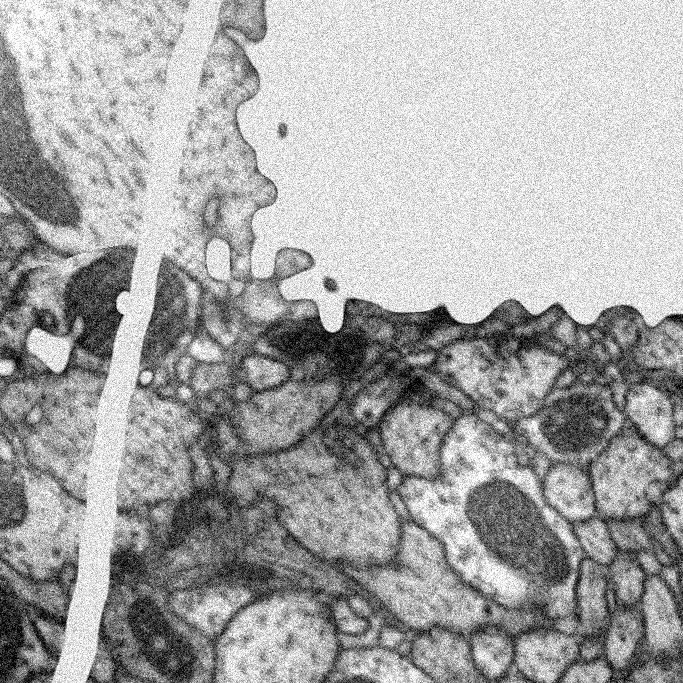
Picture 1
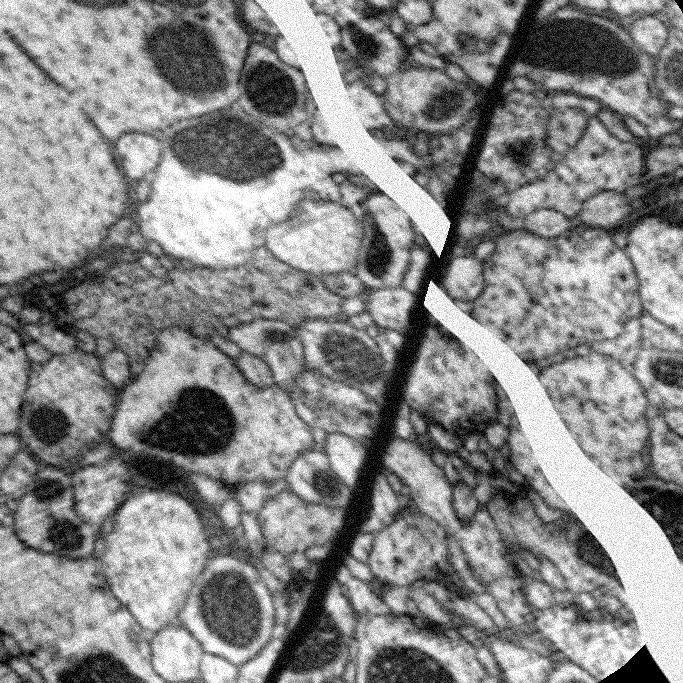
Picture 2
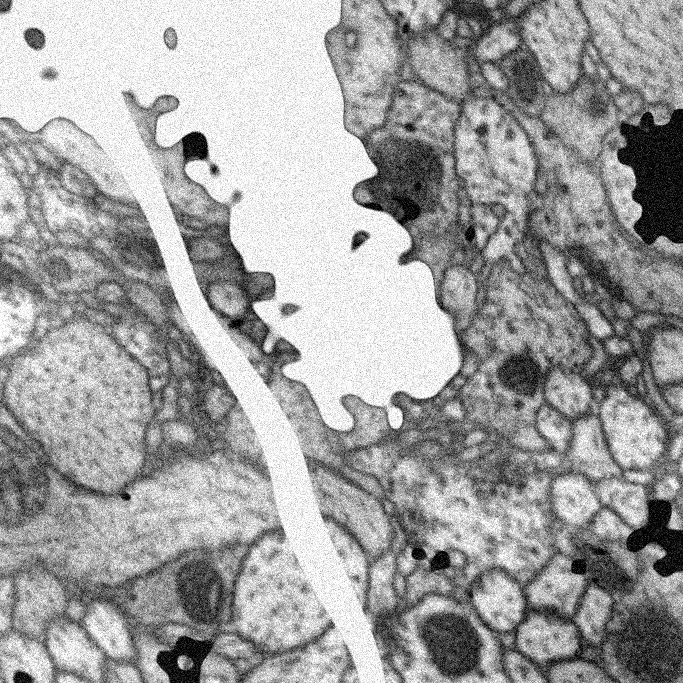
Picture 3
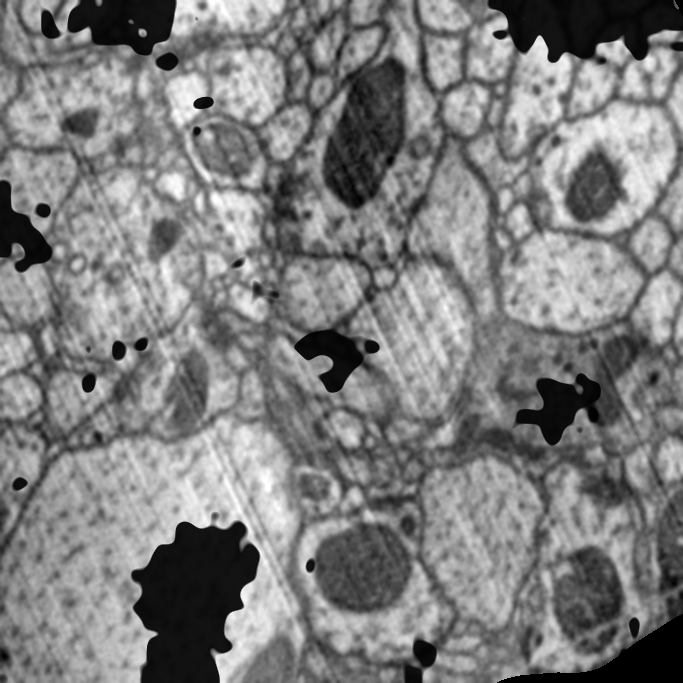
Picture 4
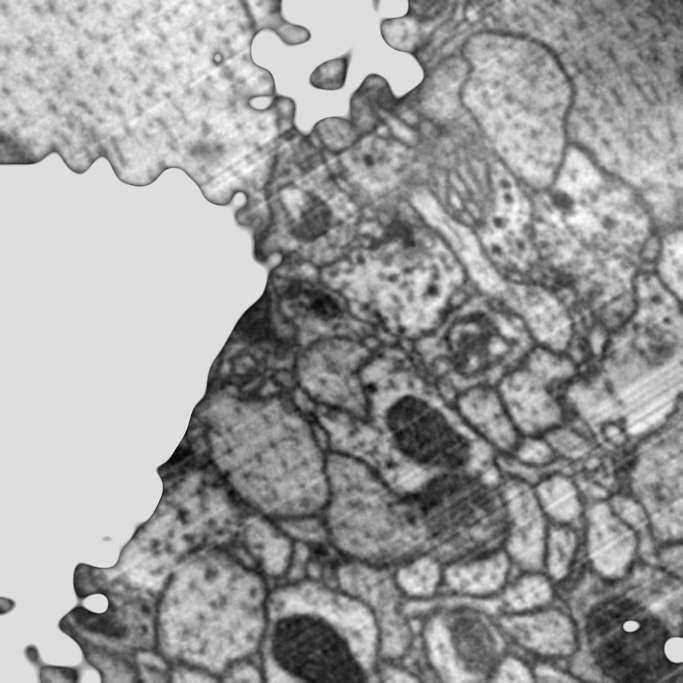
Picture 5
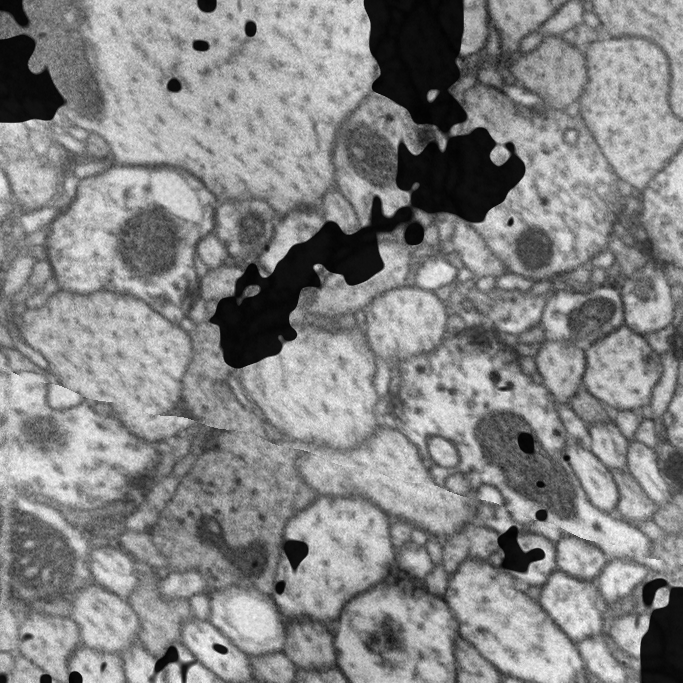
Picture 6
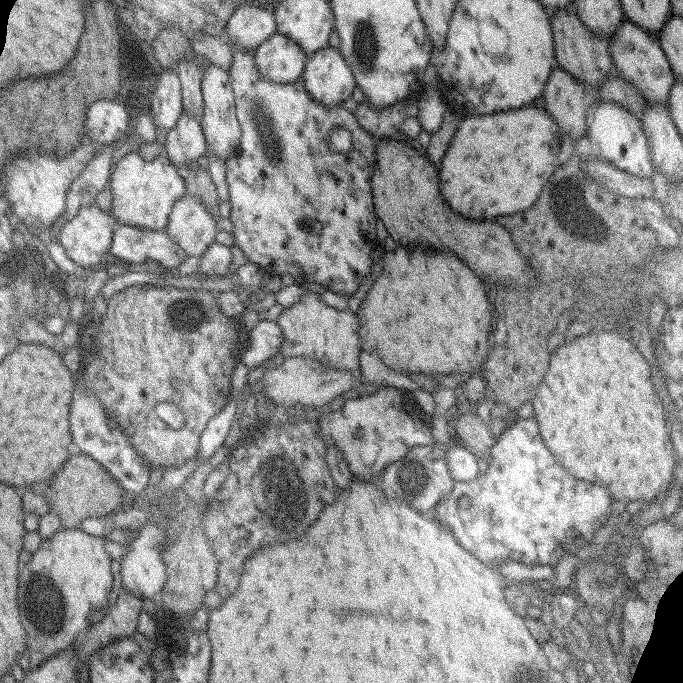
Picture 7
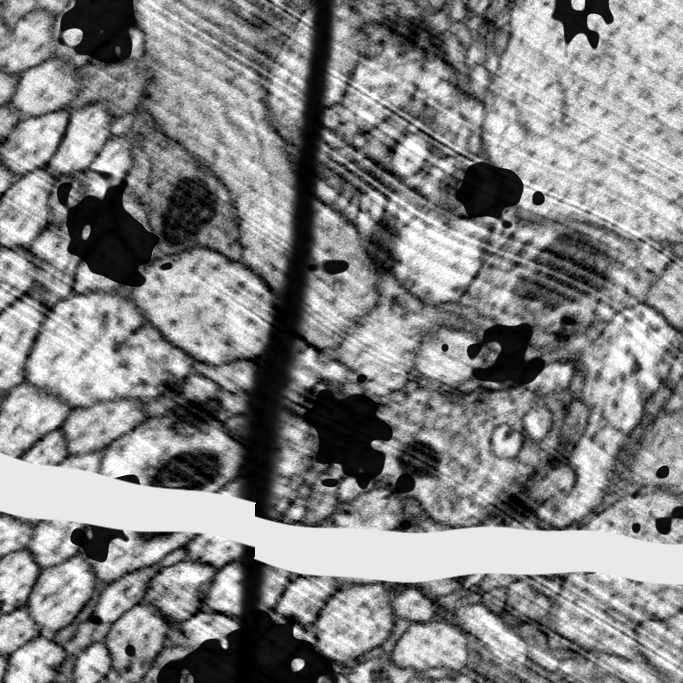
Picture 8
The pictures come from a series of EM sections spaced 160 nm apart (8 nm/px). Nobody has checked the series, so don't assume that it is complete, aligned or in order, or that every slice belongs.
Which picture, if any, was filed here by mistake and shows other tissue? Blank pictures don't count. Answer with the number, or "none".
2

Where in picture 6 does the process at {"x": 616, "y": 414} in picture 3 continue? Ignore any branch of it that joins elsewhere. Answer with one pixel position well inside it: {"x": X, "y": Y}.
{"x": 621, "y": 370}

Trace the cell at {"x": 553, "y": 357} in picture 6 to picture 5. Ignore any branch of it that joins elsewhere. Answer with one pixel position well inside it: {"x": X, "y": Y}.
{"x": 483, "y": 406}

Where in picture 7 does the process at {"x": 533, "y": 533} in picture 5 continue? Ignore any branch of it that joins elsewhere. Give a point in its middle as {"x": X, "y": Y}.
{"x": 222, "y": 131}

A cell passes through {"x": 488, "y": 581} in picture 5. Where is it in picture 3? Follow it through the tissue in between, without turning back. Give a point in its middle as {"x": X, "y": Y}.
{"x": 559, "y": 589}

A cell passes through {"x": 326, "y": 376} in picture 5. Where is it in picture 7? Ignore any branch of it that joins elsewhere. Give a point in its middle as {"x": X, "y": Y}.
{"x": 309, "y": 327}

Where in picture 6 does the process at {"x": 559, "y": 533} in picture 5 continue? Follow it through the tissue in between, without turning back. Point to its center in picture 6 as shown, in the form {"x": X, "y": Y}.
{"x": 635, "y": 505}

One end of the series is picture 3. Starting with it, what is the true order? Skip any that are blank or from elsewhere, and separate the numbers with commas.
3, 8, 7, 6, 4, 1, 5

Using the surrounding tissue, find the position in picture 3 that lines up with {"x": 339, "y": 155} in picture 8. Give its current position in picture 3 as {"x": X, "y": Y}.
{"x": 190, "y": 380}

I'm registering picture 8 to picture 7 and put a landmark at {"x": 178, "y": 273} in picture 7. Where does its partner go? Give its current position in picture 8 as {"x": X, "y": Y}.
{"x": 401, "y": 502}

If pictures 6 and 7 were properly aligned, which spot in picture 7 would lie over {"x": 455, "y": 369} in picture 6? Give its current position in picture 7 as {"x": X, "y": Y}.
{"x": 297, "y": 248}

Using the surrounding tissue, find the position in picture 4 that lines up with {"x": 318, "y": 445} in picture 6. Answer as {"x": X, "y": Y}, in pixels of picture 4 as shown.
{"x": 454, "y": 319}

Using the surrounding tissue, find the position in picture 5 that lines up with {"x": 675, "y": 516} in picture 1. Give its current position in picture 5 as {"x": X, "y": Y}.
{"x": 588, "y": 406}

